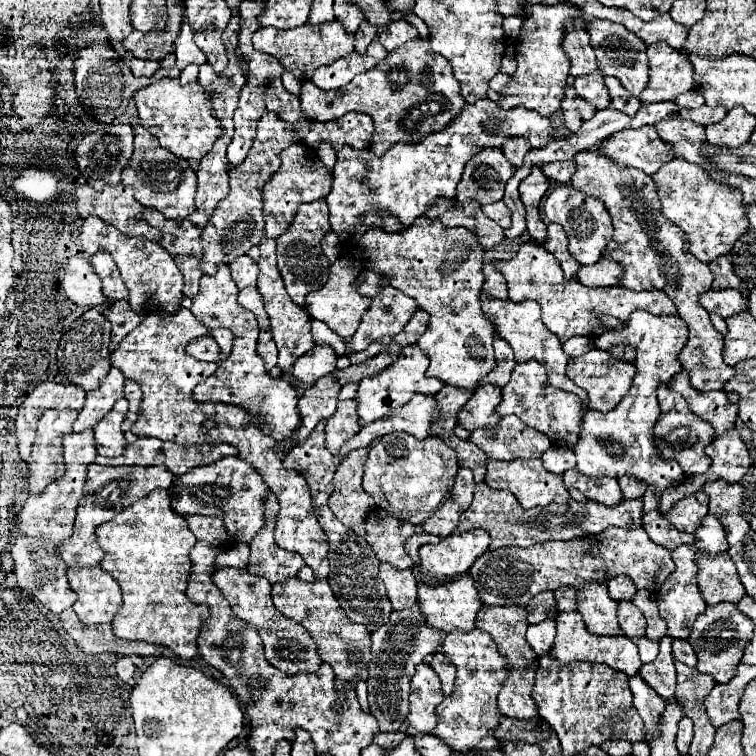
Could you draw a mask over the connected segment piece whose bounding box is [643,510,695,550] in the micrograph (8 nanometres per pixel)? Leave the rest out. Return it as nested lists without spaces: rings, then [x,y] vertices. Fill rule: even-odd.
[[[659,510],[643,514],[643,528],[645,528],[645,532],[649,534],[649,538],[655,544],[659,544],[659,546],[663,546],[667,550],[675,550],[681,544],[689,544],[695,538],[695,534],[679,532],[669,520],[665,520],[659,514]]]

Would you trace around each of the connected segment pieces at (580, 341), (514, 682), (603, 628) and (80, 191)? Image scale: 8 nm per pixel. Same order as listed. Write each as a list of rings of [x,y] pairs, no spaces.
[[[573,336],[573,338],[569,338],[569,340],[563,344],[563,350],[565,350],[565,354],[569,354],[569,356],[581,356],[581,354],[593,350],[593,348],[595,348],[593,340],[591,340],[591,338],[585,338],[585,336]]]
[[[491,606],[491,608],[481,608],[477,612],[477,620],[475,626],[483,632],[487,632],[493,642],[497,644],[499,654],[505,656],[507,660],[507,670],[509,676],[503,682],[503,688],[497,696],[499,700],[499,710],[503,716],[509,718],[535,718],[537,714],[537,706],[531,698],[531,688],[533,688],[533,678],[535,678],[535,670],[537,670],[537,656],[533,654],[533,650],[529,650],[529,644],[525,642],[525,630],[527,630],[527,622],[525,622],[525,608],[523,606]]]
[[[587,582],[577,592],[577,612],[583,616],[591,634],[599,636],[623,636],[617,624],[617,602],[609,598],[607,586],[599,582]]]
[[[89,182],[83,184],[83,186],[78,186],[75,189],[75,194],[73,194],[73,202],[75,202],[75,212],[79,214],[79,218],[87,218],[89,214],[93,216],[99,216],[101,220],[109,222],[109,224],[115,224],[117,230],[121,230],[123,234],[127,236],[143,236],[147,240],[153,240],[153,242],[159,242],[161,240],[161,232],[157,232],[153,226],[149,226],[141,212],[143,212],[143,206],[139,202],[135,202],[133,198],[133,190],[123,184],[117,184],[117,186],[107,186],[109,190],[103,190],[103,192],[95,192]]]

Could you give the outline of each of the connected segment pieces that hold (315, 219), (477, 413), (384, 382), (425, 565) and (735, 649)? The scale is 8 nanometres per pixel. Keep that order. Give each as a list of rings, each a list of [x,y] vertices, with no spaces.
[[[315,200],[311,204],[301,204],[295,216],[295,222],[291,228],[277,238],[277,260],[279,260],[279,272],[285,282],[285,290],[291,296],[291,300],[305,308],[307,300],[305,296],[315,292],[317,288],[327,284],[329,278],[329,260],[325,258],[321,250],[321,240],[329,232],[329,210],[323,200]]]
[[[481,384],[467,402],[467,406],[457,414],[457,422],[467,426],[471,432],[475,428],[495,426],[497,420],[501,418],[495,412],[497,400],[501,400],[501,390],[493,384]]]
[[[411,344],[407,348],[417,348],[417,356],[409,356],[409,354],[401,352],[397,356],[397,360],[391,366],[387,366],[381,374],[375,374],[371,378],[363,378],[359,382],[359,390],[357,390],[359,408],[357,408],[357,416],[359,416],[361,426],[365,426],[369,422],[375,422],[377,418],[385,416],[385,412],[389,412],[389,410],[393,410],[397,406],[403,406],[405,398],[409,398],[415,392],[423,392],[423,394],[435,396],[445,386],[441,380],[425,376],[425,370],[429,366],[429,358],[425,356],[425,352],[417,344]]]
[[[471,530],[465,534],[451,534],[439,544],[425,544],[419,550],[421,574],[435,580],[449,580],[467,574],[471,564],[487,552],[491,536],[485,530]]]
[[[735,604],[707,606],[707,610],[695,620],[689,636],[689,644],[697,654],[697,670],[711,674],[717,682],[729,682],[737,674],[737,664],[749,640],[753,638],[753,622]]]

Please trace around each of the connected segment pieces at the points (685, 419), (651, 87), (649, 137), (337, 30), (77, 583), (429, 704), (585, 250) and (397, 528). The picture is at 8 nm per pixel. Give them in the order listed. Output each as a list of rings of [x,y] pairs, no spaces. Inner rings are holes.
[[[667,384],[659,386],[657,398],[659,398],[659,406],[661,406],[661,416],[653,428],[653,440],[659,450],[659,456],[663,460],[677,458],[677,462],[685,474],[701,474],[701,470],[709,468],[709,456],[705,454],[705,446],[713,440],[713,428],[705,420],[697,418],[689,410],[687,402],[679,394],[675,396],[675,390],[667,388]],[[669,402],[675,402],[675,406],[671,410],[669,410]]]
[[[667,42],[647,46],[649,82],[639,94],[641,104],[675,100],[679,94],[693,88],[693,64]]]
[[[643,126],[637,130],[621,130],[609,140],[601,142],[603,154],[625,166],[643,170],[645,174],[655,174],[663,164],[673,160],[673,148],[667,146],[655,126]]]
[[[339,20],[323,22],[319,26],[303,24],[303,26],[291,28],[291,30],[277,30],[277,28],[265,26],[265,28],[259,28],[253,34],[253,46],[261,52],[267,52],[267,54],[275,56],[281,62],[281,66],[285,70],[293,72],[301,82],[311,80],[313,72],[319,66],[325,66],[325,64],[341,58],[343,54],[351,54],[353,52],[353,42],[355,42],[355,36],[349,34]]]
[[[81,566],[81,568],[67,568],[67,580],[69,588],[77,594],[75,602],[75,614],[83,624],[107,624],[113,620],[113,614],[121,606],[121,590],[117,588],[117,582],[101,570],[101,566]]]
[[[421,662],[411,678],[411,692],[409,692],[411,712],[407,716],[409,724],[421,734],[431,734],[437,726],[435,706],[441,704],[441,700],[443,696],[437,674],[429,664]]]
[[[557,186],[547,196],[543,210],[551,222],[557,222],[565,228],[565,232],[569,236],[569,252],[577,262],[581,262],[581,264],[599,262],[603,250],[607,248],[607,244],[611,242],[611,236],[613,236],[611,216],[601,200],[587,196],[587,194],[581,194],[573,186]]]
[[[373,508],[365,518],[365,530],[365,540],[381,562],[389,562],[397,568],[413,566],[413,560],[405,552],[405,540],[415,534],[411,522]]]

